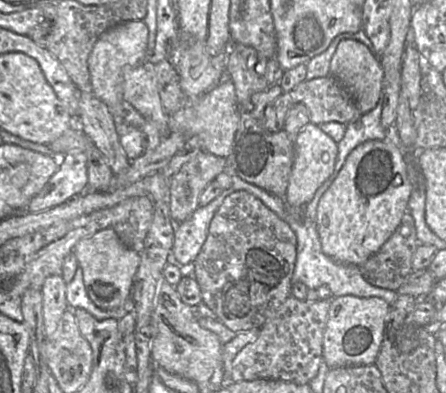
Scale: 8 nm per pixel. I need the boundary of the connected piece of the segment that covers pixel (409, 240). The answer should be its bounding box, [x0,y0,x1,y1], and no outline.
[358,210,418,291]

